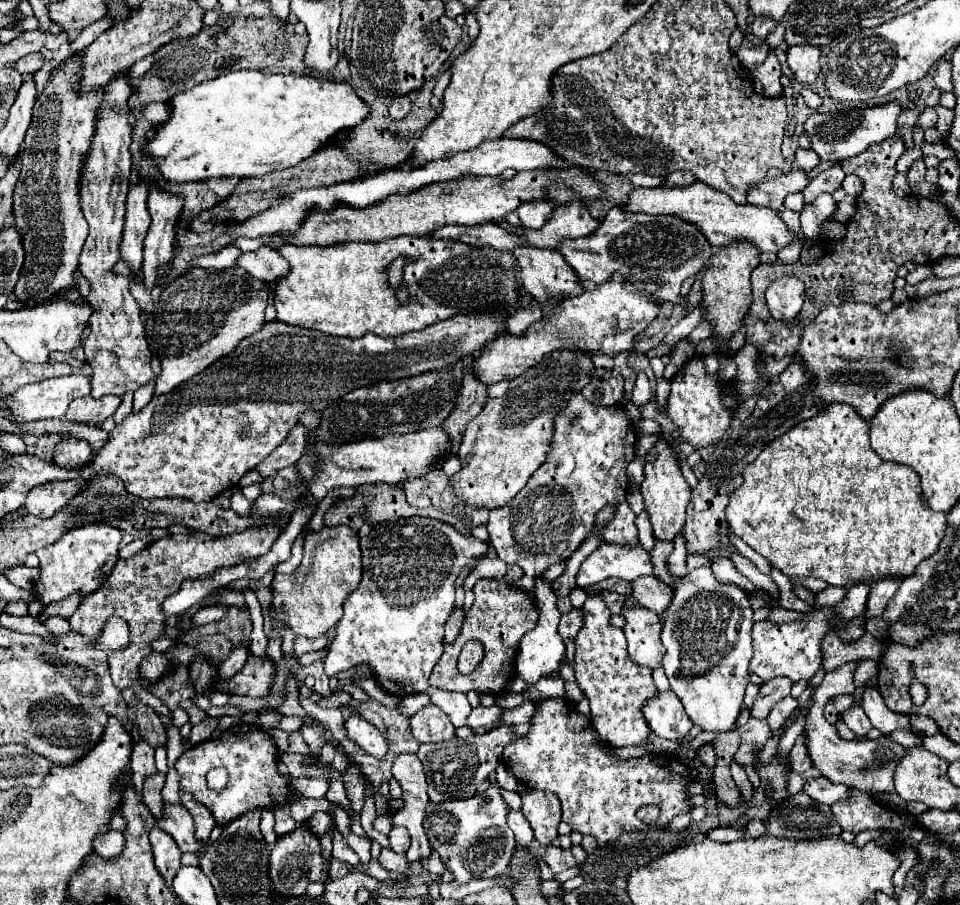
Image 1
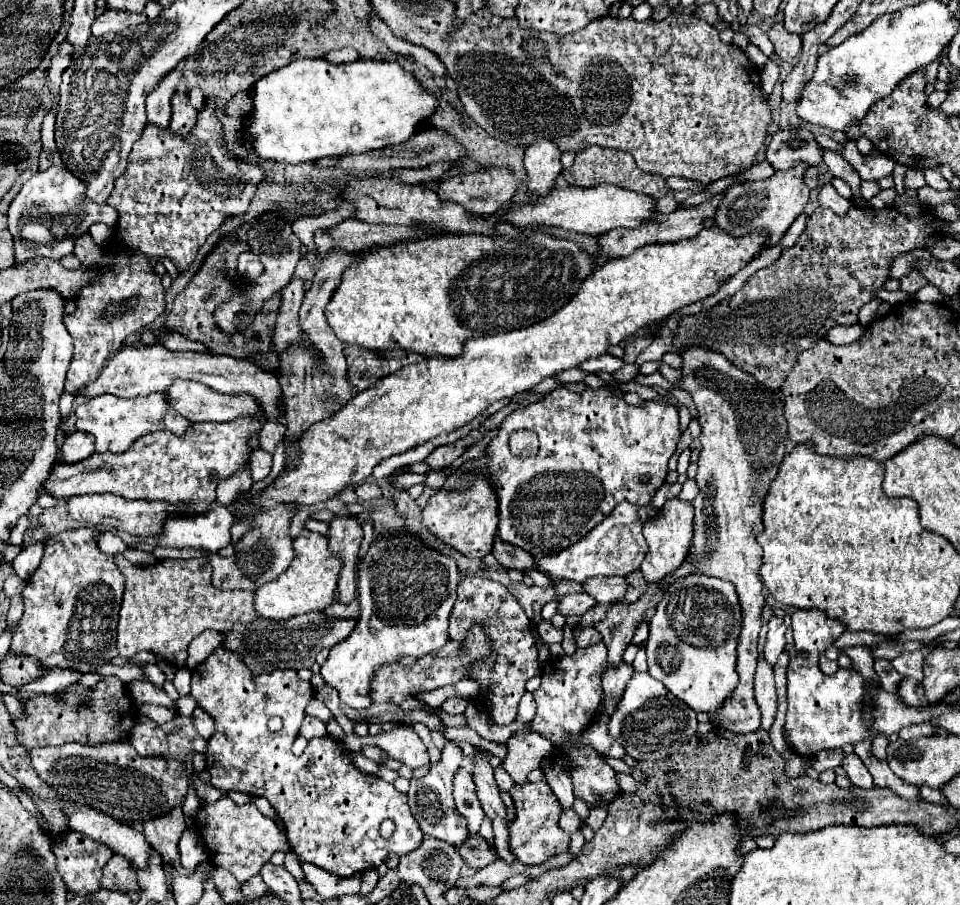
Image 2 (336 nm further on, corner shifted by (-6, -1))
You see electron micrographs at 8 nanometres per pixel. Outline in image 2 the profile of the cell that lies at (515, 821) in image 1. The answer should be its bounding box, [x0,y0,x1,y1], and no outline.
[494,766,514,792]

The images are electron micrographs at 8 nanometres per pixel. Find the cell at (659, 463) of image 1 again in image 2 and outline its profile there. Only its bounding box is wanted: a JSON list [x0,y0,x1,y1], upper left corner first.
[640,498,694,584]

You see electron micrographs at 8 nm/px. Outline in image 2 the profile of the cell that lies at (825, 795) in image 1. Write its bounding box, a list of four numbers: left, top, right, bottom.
[756,654,776,730]

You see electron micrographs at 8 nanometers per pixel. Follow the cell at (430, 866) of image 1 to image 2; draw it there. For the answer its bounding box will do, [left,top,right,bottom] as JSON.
[458,834,498,870]

